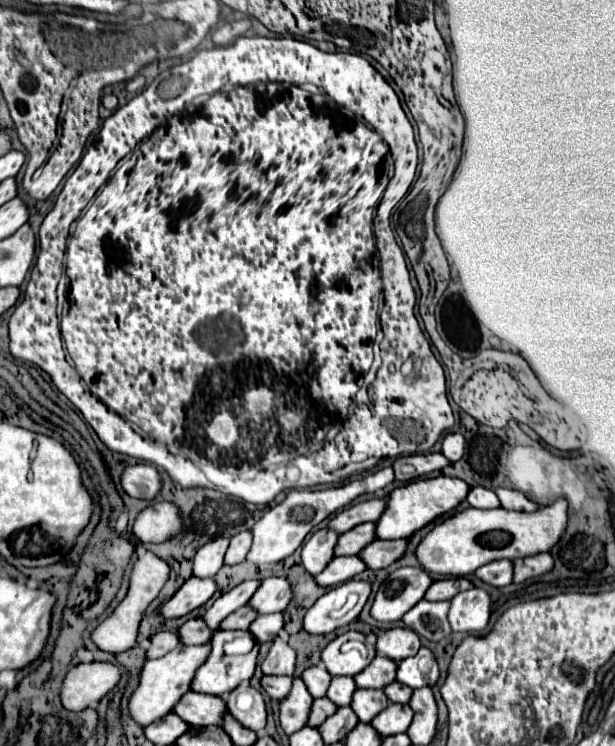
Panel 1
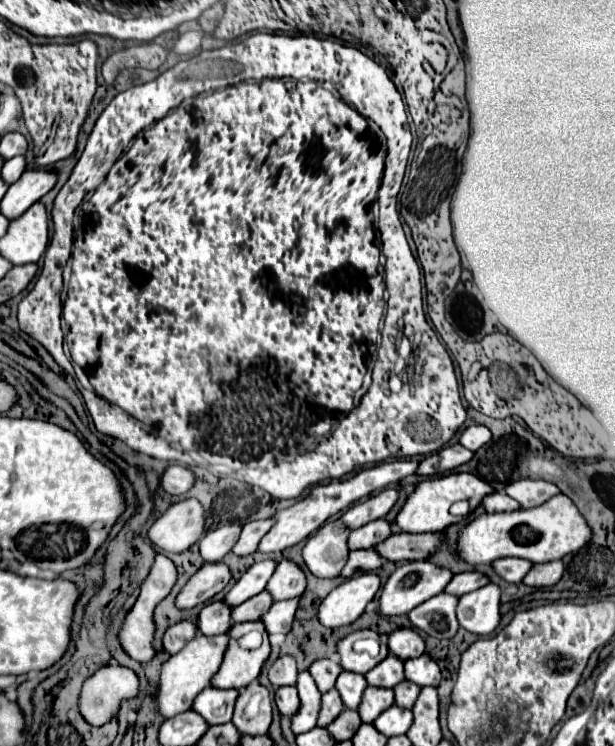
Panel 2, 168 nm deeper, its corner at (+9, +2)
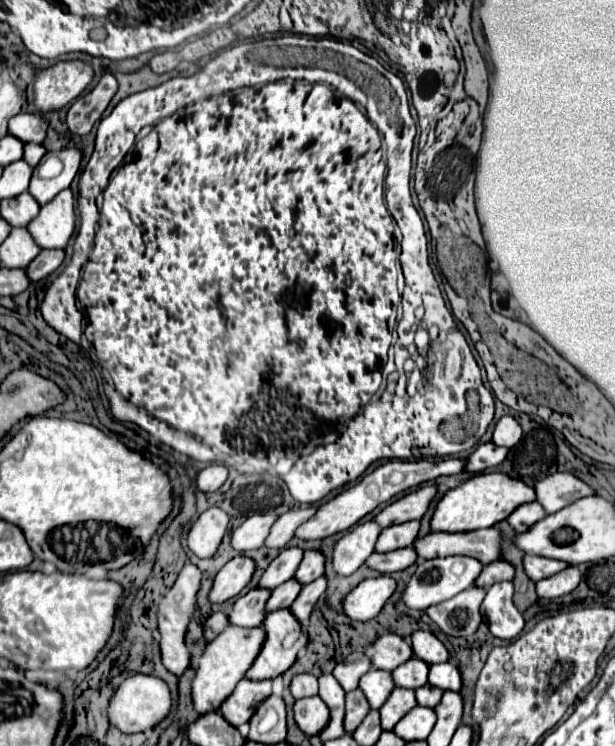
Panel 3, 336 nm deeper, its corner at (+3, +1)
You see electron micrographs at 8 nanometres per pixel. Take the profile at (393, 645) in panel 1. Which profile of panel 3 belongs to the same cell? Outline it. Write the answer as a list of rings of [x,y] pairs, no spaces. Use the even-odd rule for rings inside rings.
[[[418,630],[412,634],[412,648],[414,648],[414,656],[418,656],[430,664],[450,660],[450,652],[444,646],[444,642],[436,634],[426,632],[426,630]]]

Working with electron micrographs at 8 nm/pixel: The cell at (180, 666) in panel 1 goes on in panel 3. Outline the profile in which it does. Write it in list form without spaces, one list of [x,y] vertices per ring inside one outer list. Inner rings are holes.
[[[228,626],[222,634],[218,634],[218,638],[214,638],[208,644],[208,648],[200,660],[200,668],[196,672],[196,678],[192,682],[192,700],[194,700],[194,708],[200,714],[220,710],[222,702],[234,692],[236,684],[246,676],[246,672],[254,664],[256,656],[262,650],[264,640],[266,640],[264,626],[258,626],[258,628]]]

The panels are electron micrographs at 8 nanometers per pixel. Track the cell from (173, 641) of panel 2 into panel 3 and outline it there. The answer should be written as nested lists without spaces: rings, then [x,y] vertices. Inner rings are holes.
[[[214,612],[214,614],[208,618],[206,626],[204,626],[206,640],[210,642],[212,638],[216,638],[228,624],[230,624],[230,622],[228,622],[228,614],[226,614],[226,612]]]

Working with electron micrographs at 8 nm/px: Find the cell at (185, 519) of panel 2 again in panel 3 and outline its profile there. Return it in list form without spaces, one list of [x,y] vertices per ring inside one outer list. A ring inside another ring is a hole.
[[[218,506],[208,508],[192,522],[190,534],[188,534],[188,548],[198,558],[212,558],[218,552],[218,546],[228,530],[230,518],[224,510]]]

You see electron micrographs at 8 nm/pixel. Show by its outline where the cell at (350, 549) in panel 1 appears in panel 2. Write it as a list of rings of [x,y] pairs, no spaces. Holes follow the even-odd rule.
[[[376,519],[370,521],[368,525],[362,525],[358,529],[354,529],[348,535],[348,549],[356,551],[356,549],[372,549],[376,543],[384,541],[390,535],[390,523],[384,519]]]

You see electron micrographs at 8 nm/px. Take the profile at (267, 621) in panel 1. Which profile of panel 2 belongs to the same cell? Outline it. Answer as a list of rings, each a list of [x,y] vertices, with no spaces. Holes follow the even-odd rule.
[[[288,599],[288,601],[278,601],[274,603],[268,613],[262,615],[262,623],[268,631],[268,635],[286,635],[294,623],[294,611],[296,611],[298,599]]]

